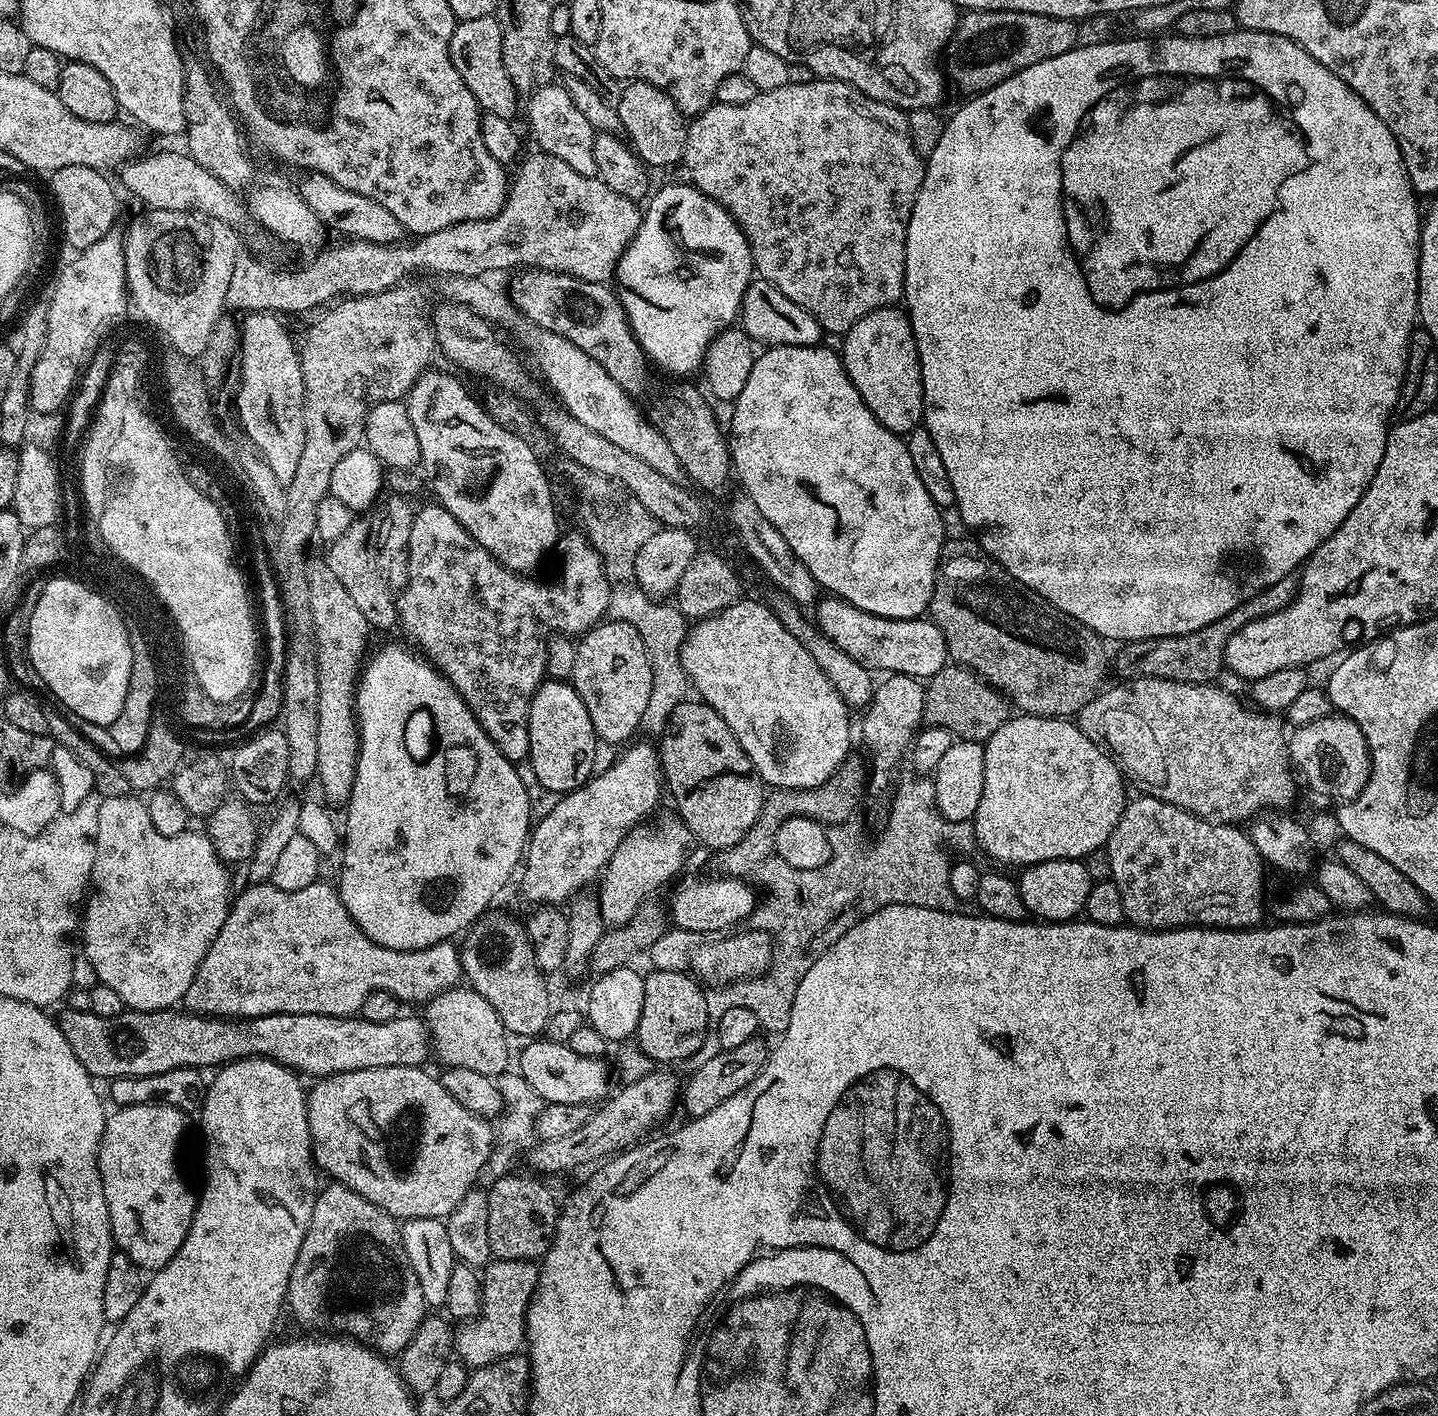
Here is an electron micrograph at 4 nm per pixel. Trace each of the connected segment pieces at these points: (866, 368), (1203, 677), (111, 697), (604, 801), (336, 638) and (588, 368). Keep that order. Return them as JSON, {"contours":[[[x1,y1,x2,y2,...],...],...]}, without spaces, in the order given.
{"contours":[[[899,307,879,308,859,320,844,337,842,359,858,394,862,394,862,402,866,402,882,426,897,434,907,434,921,427,924,391,920,359,912,324]],[[1295,575,1282,578,1282,582,1274,582,1274,586,1263,588,1254,598,1242,602,1226,618,1218,618,1218,622,1210,622,1210,626,1202,626,1202,630,1194,630,1190,634,1181,636,1163,636,1153,640,1133,640,1125,643,1124,648,1117,656,1114,656,1114,672,1125,681,1138,680,1141,676,1157,676,1163,680,1177,680,1187,684,1207,684,1208,668,1212,668,1218,662,1223,661,1226,642,1242,626,1259,620,1262,616,1269,616,1282,611,1296,597,1301,581]],[[56,576,53,580,44,580,42,598,38,598,38,606,34,606,34,618,30,618,28,657,34,670,38,670,38,678,42,678,44,688,52,691,61,709,69,708,64,710,72,716,105,726,111,726,114,718,118,718,122,702,126,702,132,669,132,647,127,626,124,625,119,609,108,597,95,592,83,579,71,580,68,576]],[[632,742,627,745,628,752,624,752,612,765,609,766,605,772,597,771,593,775,592,779,587,780,581,788,577,788,575,792,569,792,567,794,561,795,560,800,556,805,549,807,547,811,541,815,539,819,535,821,534,827,531,829,528,842,526,845,526,855,522,860,522,871,519,873,520,876,520,892,525,896,526,899,532,903,532,906,564,906,569,903,584,888,588,883,595,881,597,877,603,873,604,868,610,862,610,858,614,854,614,850,618,850,618,846,622,842,622,838,626,838,626,834,631,832,637,824,641,823,645,818,651,817,652,811,656,808,656,803,660,800,660,792,662,796,662,773,660,770,660,754,655,743,652,744,636,744,637,742]],[[309,559,306,586,318,678,318,766,315,779,320,780,319,795,329,805,344,806,352,793,356,754,360,751,360,729,356,722,356,681,369,651,370,625,362,610,358,610,354,598,350,598,342,582,338,582,334,570,330,570,327,559]],[[453,276,443,284,444,292,453,303,460,303,471,309,473,313,482,316,484,320,502,326,519,336,521,342,534,356,545,380,558,396,557,400,564,410,578,419,578,422,590,428,596,434,619,446,622,450,648,463,658,474,676,483,685,479,681,463,675,457,669,440,659,430,659,427,641,414,635,405,635,399,628,396,620,386,603,369,602,364,595,362,588,354,578,349,578,346,553,331,542,330,537,324,532,324,521,314,520,309,509,299,503,289,496,289,486,283,481,277]]]}

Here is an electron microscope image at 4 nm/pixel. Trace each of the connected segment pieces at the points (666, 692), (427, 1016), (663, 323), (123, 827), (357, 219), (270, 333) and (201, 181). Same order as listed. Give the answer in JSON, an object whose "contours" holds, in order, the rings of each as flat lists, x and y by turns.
{"contours":[[[653,597,642,598,642,610,632,610,636,604,628,604,626,618,628,624,634,626,642,637,646,647,647,657,651,666,651,688,649,701,646,702,645,713,642,714,640,728,642,732,661,735,668,724,669,714,674,708,687,699,690,694,690,685,685,668,681,666,681,648,689,630,687,617,675,606,664,608]],[[471,987,449,988,441,996,429,1000,422,1012,428,1031,432,1033,432,1050,435,1059,441,1060,444,1068,466,1066,466,1070,478,1070,478,1074,497,1078,509,1069,509,1035,504,1023,498,1018,494,1006,473,992]],[[691,182,684,184,668,184,665,188,660,188,651,193,650,199,647,201,646,207,643,209,640,225,638,226,638,234,634,234,634,238,626,246,626,250,621,254,620,261,616,263,616,271,614,273,615,283,620,283,624,289,619,289,618,295,620,304,624,307,624,313,628,316,628,322,632,327,634,338,638,342,638,346,644,351,645,357,653,365,657,364,664,372,669,372,672,378,688,378,691,372,699,373,701,371,704,355,710,346,710,342,718,333,726,328,731,328,737,323,740,315,740,303,744,297,745,290,754,279,754,269,752,267,752,251,748,245,746,234,738,226,738,222,722,205,715,201,714,198,708,197,702,190,695,187]],[[132,794,118,798,101,799,98,810,98,838,96,839,96,853,94,854,94,866,90,881,90,895,82,908,82,936,84,932,82,952,88,957,90,966,94,966,97,981,110,986,110,990,117,992,118,998,122,998,125,1009,133,1012,162,1012,175,1009,183,1001,186,990,190,990,190,982,194,982,194,974,198,974,198,966,202,966,202,958,206,958,206,950,210,950,214,938,220,933,228,917,230,895,228,896,227,871,229,872,229,869,214,850,212,839,203,831,189,830,177,836,158,834,158,830,154,830,154,822,150,822,148,806,143,799]],[[308,172,301,176,304,177,298,184,300,196,321,220,325,229,332,231,333,228,348,240,365,240,375,244,398,244,405,239,402,222,398,222,398,218,394,218,394,214,390,214,386,206,374,202,374,198,366,198,366,194,354,194,354,190,346,190,338,186,338,182,317,172]],[[249,312,243,317,244,325,238,328,238,355,240,354,240,385,236,388,236,416,240,419,240,428,244,436,253,444,255,451,262,461,269,464,274,470,278,482,287,486,290,478,294,478,294,470,298,470,298,458,302,458,302,446,306,442,306,426,304,425,304,383,302,382,302,370,300,369,300,354,297,341,292,341,290,333,284,329,284,324,279,315,275,312]],[[187,151,152,152,149,156,137,155,119,169,122,183,128,187,132,196,137,196,144,203,145,209,178,210,194,212,201,216,218,218,232,228,243,229,243,224,250,220,249,210,243,199,233,189,227,188,210,170,198,166,198,162]]]}

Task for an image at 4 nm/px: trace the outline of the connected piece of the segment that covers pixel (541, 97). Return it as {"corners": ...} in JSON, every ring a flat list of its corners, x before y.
{"corners":[[563,83,542,84,527,97,528,128,536,139,535,147,546,154,554,154,554,158,562,158,562,162,566,162,570,170,578,170,578,174,596,176,594,142,597,130,586,122,586,114,574,106,574,98,570,98]]}

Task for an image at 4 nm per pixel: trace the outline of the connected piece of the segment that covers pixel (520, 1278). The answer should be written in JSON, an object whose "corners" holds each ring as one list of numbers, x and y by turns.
{"corners":[[497,1260,483,1269,484,1305,475,1320,455,1333,454,1352,469,1369,485,1368,507,1356,517,1355,525,1347,526,1318,532,1295,540,1281,540,1264,535,1260]]}

